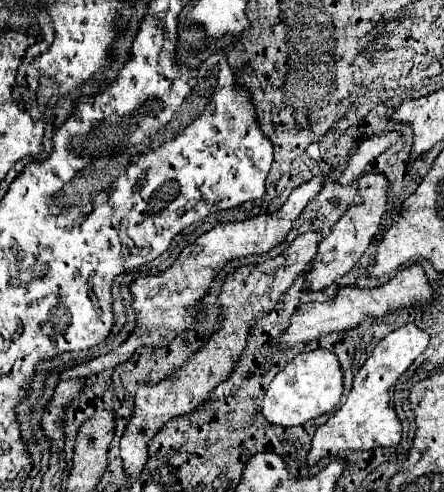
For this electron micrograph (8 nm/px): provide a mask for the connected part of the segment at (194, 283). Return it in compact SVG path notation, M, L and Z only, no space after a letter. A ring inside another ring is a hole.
M321 176L311 178L309 182L301 184L299 188L295 188L289 194L285 204L277 212L259 214L259 216L253 216L253 218L243 220L243 222L221 222L221 224L217 224L209 232L195 238L193 244L183 248L181 254L177 256L177 260L173 262L173 266L169 266L165 272L155 274L155 276L137 278L135 282L131 282L129 290L133 294L133 312L137 316L135 330L113 352L99 356L99 358L93 358L89 362L77 364L73 368L61 370L59 380L73 380L73 378L89 376L93 372L101 372L105 368L113 368L113 366L129 360L139 346L161 346L161 344L165 344L165 340L173 340L175 334L187 330L187 328L193 328L191 308L195 304L199 304L203 294L209 290L209 284L217 276L219 268L225 266L225 262L229 262L237 256L265 254L271 248L275 248L287 236L287 232L291 230L293 220L301 214L301 210L309 204L309 200L313 200L315 194L321 190L321 184L323 184Z

